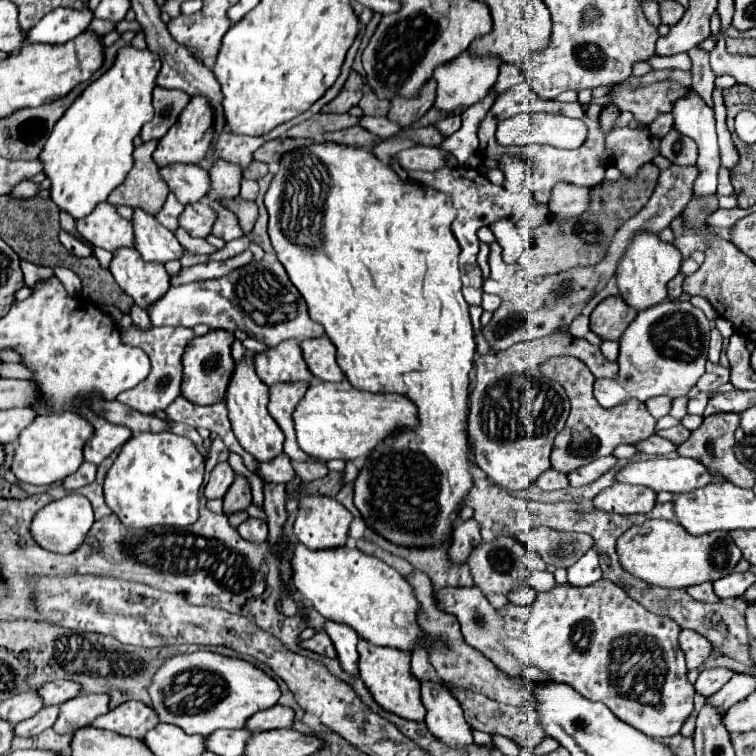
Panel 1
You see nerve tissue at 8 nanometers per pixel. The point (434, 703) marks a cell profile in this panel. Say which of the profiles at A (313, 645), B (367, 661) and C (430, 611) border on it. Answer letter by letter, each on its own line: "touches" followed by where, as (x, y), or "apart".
A: apart
B: touches (422, 703)
C: touches (453, 697)

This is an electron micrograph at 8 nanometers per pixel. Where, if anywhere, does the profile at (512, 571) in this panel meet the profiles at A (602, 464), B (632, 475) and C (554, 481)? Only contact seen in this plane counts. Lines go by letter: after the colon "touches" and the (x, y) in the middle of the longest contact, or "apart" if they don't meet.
A: apart
B: apart
C: apart

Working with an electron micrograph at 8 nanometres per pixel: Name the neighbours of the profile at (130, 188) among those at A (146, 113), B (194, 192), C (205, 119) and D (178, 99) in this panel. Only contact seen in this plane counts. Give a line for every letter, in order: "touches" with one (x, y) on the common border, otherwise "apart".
A: touches (125, 176)
B: touches (163, 179)
C: touches (152, 153)
D: touches (151, 139)

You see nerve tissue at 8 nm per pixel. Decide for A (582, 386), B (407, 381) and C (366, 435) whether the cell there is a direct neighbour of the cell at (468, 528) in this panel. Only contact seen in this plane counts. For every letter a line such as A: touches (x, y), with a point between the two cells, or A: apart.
A: apart
B: touches (452, 532)
C: apart

